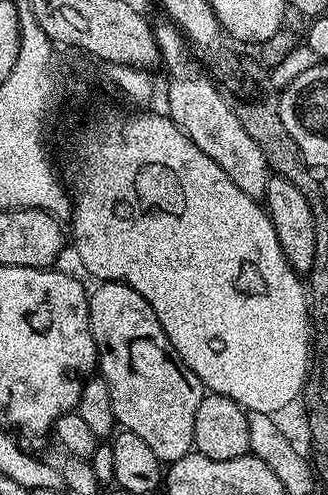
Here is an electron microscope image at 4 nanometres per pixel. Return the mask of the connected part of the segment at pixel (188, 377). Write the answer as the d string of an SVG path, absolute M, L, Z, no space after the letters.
M103 282L96 288L97 291L89 294L89 327L97 349L100 377L105 379L107 388L111 388L111 408L117 417L116 425L140 436L163 464L187 456L194 449L195 412L199 412L199 404L207 393L205 386L173 351L171 340L167 340L151 304L147 304L135 288L126 282Z

